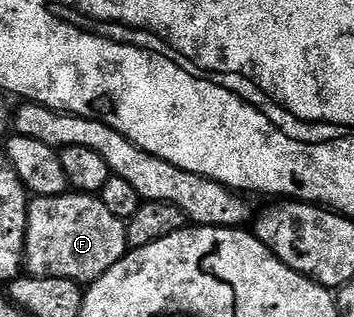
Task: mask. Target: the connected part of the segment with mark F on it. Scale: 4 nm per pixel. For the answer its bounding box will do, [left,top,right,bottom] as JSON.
[24,193,128,285]

